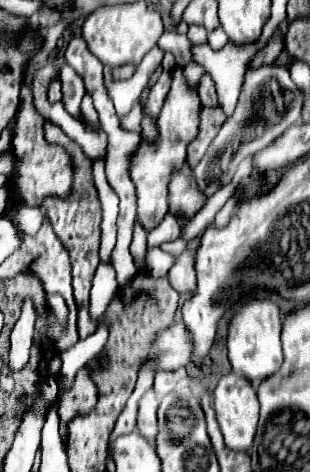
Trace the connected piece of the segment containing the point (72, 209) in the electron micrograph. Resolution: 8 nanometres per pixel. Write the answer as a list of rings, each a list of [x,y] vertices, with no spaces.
[[[51,121],[45,123],[45,139],[49,143],[55,145],[63,145],[75,159],[77,169],[75,169],[75,185],[73,189],[79,189],[77,193],[73,193],[67,199],[59,199],[59,197],[45,197],[43,201],[43,211],[47,215],[47,219],[51,221],[55,235],[61,239],[61,243],[67,247],[69,255],[71,255],[71,265],[73,265],[73,293],[75,293],[75,301],[79,307],[79,319],[77,319],[77,327],[79,327],[79,337],[85,339],[89,337],[97,325],[89,319],[89,289],[91,289],[91,281],[95,275],[95,269],[99,265],[99,223],[101,223],[101,207],[99,207],[99,197],[93,185],[93,175],[91,175],[91,159],[81,151],[81,147],[69,139],[57,125],[53,125]]]

